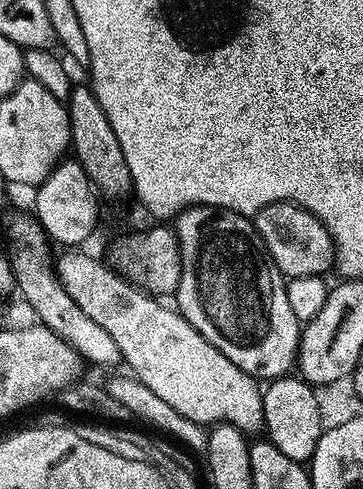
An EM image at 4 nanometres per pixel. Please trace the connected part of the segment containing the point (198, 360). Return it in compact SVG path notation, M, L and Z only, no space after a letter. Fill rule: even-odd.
M69 251L62 259L59 267L59 281L63 288L73 297L73 301L88 317L95 319L111 339L115 339L115 347L119 347L124 364L129 364L132 376L151 391L169 403L175 411L179 411L187 419L200 423L224 423L234 425L246 435L252 435L266 428L265 399L258 378L252 373L240 369L229 358L224 348L212 345L187 318L165 305L160 305L156 296L142 291L130 283L120 272L100 265L93 257L81 251Z

